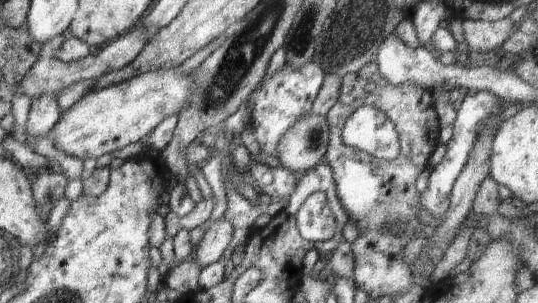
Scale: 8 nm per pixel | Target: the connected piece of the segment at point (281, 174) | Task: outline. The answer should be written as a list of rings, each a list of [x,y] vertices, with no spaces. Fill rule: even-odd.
[[[252,159],[250,164],[252,164],[250,167],[252,178],[254,178],[256,186],[260,188],[262,197],[265,199],[271,197],[281,200],[290,199],[296,190],[299,176],[282,166],[269,167],[259,163],[256,159]]]

